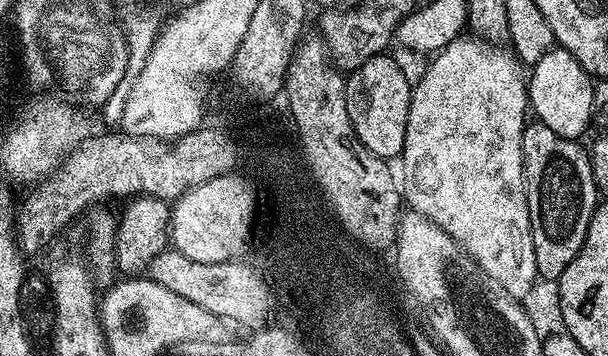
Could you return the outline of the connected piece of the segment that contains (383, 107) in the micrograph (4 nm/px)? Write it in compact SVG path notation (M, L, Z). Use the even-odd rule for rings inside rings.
M388 56L370 57L350 73L346 81L346 107L350 111L350 123L354 123L354 131L365 147L374 155L393 159L399 158L404 151L413 82L408 81L403 67Z

